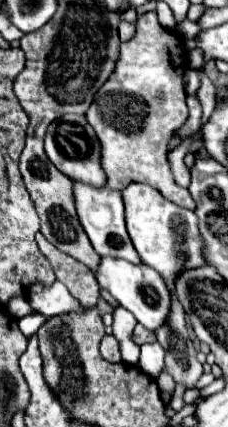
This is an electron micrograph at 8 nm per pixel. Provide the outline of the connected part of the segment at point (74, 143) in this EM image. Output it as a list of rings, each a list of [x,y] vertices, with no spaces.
[[[61,115],[47,127],[45,137],[45,153],[51,159],[51,163],[69,179],[79,179],[83,183],[91,183],[95,187],[103,187],[107,177],[103,175],[103,169],[99,167],[99,141],[95,139],[95,131],[87,123],[85,115]]]

